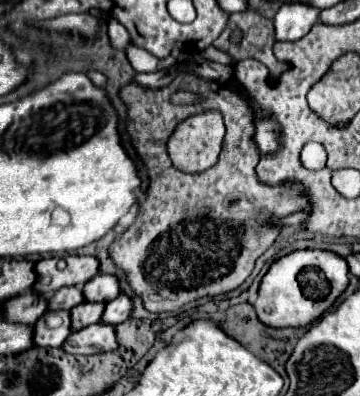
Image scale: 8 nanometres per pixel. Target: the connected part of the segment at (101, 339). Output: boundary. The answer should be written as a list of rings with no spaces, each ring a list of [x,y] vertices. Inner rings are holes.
[[[97,322],[91,326],[85,326],[69,336],[69,342],[65,342],[63,350],[69,354],[101,354],[101,352],[113,352],[117,350],[117,332],[113,324]]]

